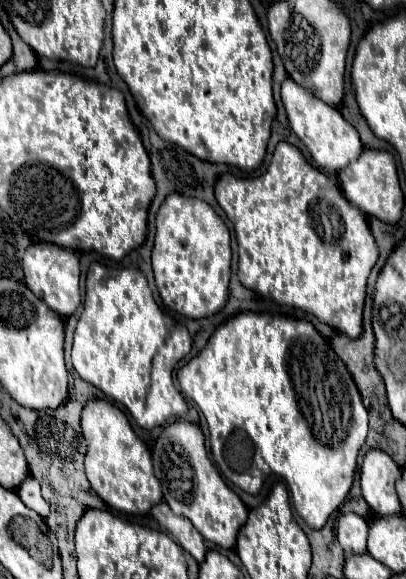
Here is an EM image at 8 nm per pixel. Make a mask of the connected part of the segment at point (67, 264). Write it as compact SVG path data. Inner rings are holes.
M35 242L27 248L23 256L23 272L27 288L39 296L53 312L67 318L81 306L81 288L79 288L79 258L73 250L65 250L57 244Z

